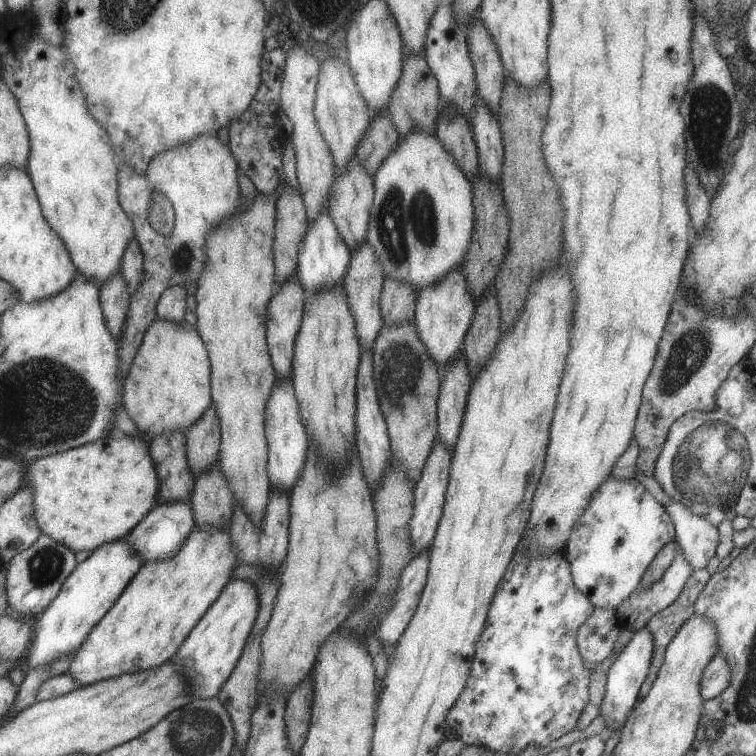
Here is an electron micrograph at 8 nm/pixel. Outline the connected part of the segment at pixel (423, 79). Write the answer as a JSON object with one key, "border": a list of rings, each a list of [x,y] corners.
{"border":[[[405,50],[401,76],[399,76],[396,86],[393,88],[393,94],[389,98],[386,109],[398,132],[398,138],[403,138],[405,134],[409,134],[411,130],[417,130],[417,128],[421,128],[421,130],[425,128],[425,132],[434,134],[435,116],[440,100],[437,85],[435,76],[431,74],[429,66],[425,62],[424,52],[415,56],[413,52]]]}

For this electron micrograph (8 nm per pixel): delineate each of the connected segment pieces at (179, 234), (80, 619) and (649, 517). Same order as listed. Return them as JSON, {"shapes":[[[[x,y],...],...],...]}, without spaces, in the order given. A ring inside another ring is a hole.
{"shapes":[[[[199,134],[187,144],[179,144],[175,148],[169,148],[169,152],[159,152],[154,154],[148,161],[147,168],[142,174],[133,172],[131,166],[117,168],[117,192],[119,206],[132,222],[134,238],[141,249],[143,272],[137,290],[129,290],[129,306],[127,306],[127,316],[123,322],[123,332],[117,343],[117,358],[119,358],[119,376],[121,380],[127,376],[131,361],[142,341],[143,333],[147,326],[156,318],[156,302],[161,293],[171,286],[183,286],[185,292],[193,292],[193,284],[197,284],[199,274],[205,268],[207,256],[203,252],[205,246],[205,236],[211,228],[219,226],[223,220],[235,214],[239,208],[239,184],[237,184],[237,163],[234,162],[233,155],[225,142],[217,138],[216,134]],[[151,190],[161,192],[165,198],[169,199],[174,211],[173,228],[167,236],[155,232],[149,226],[147,212],[149,212],[149,194]]],[[[123,538],[101,544],[85,560],[76,563],[63,581],[57,596],[34,619],[31,646],[24,656],[28,668],[47,666],[76,652],[89,630],[113,606],[142,564],[143,560],[131,550],[131,546]]],[[[609,475],[603,480],[589,497],[589,504],[577,518],[573,532],[563,548],[563,555],[575,588],[582,592],[594,608],[607,608],[614,611],[621,600],[625,600],[633,588],[639,584],[643,572],[655,554],[665,547],[667,542],[674,540],[674,524],[665,508],[649,494],[637,479],[617,480]]]]}

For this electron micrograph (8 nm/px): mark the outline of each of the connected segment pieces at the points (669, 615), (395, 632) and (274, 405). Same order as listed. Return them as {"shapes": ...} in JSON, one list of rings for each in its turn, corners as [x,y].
{"shapes":[[[[705,568],[692,571],[687,582],[683,584],[679,596],[669,606],[653,614],[647,621],[647,630],[653,636],[653,650],[647,676],[641,683],[641,688],[637,694],[639,700],[649,692],[649,688],[655,680],[658,668],[663,662],[665,647],[669,644],[671,638],[675,636],[679,626],[691,614],[694,614],[695,598],[703,590],[709,577],[709,572]]],[[[426,549],[425,552],[419,552],[417,556],[412,557],[409,564],[403,568],[399,576],[399,586],[391,598],[391,610],[381,618],[375,631],[375,637],[381,644],[395,644],[404,628],[407,628],[425,586],[428,566],[429,554]]],[[[275,378],[271,394],[265,402],[265,438],[268,446],[267,453],[267,476],[270,486],[281,492],[290,492],[297,478],[301,476],[301,468],[305,462],[305,452],[307,452],[308,436],[305,434],[301,416],[299,416],[299,406],[297,398],[291,386],[291,378],[281,380]]]]}

